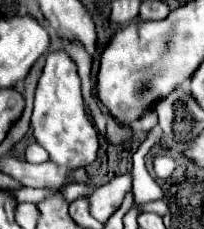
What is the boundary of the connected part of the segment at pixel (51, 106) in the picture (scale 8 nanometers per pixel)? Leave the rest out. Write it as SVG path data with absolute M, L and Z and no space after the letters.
M57 49L47 55L43 73L37 81L31 127L37 143L41 143L47 149L49 159L67 171L85 167L93 163L97 157L99 133L89 121L83 107L81 77L77 73L77 65L63 49Z

